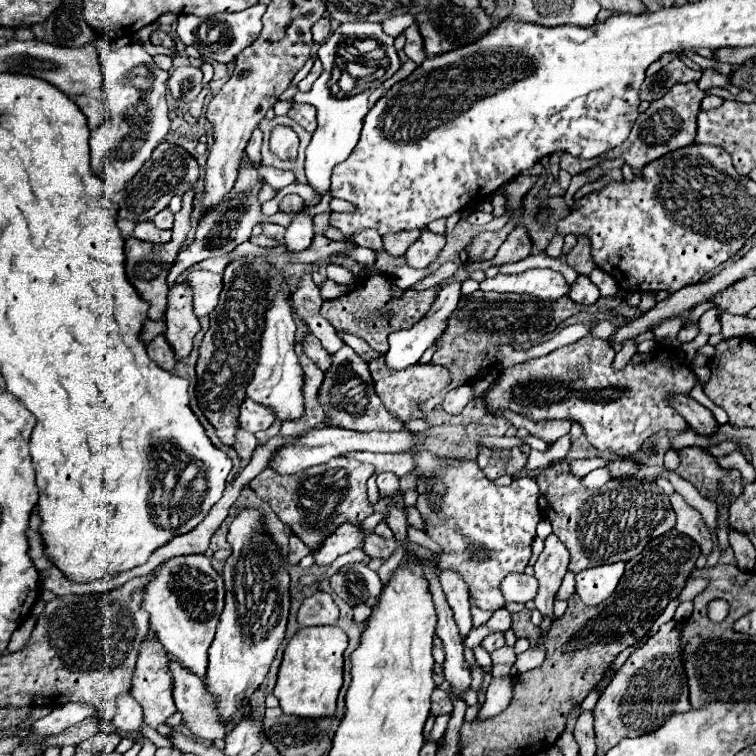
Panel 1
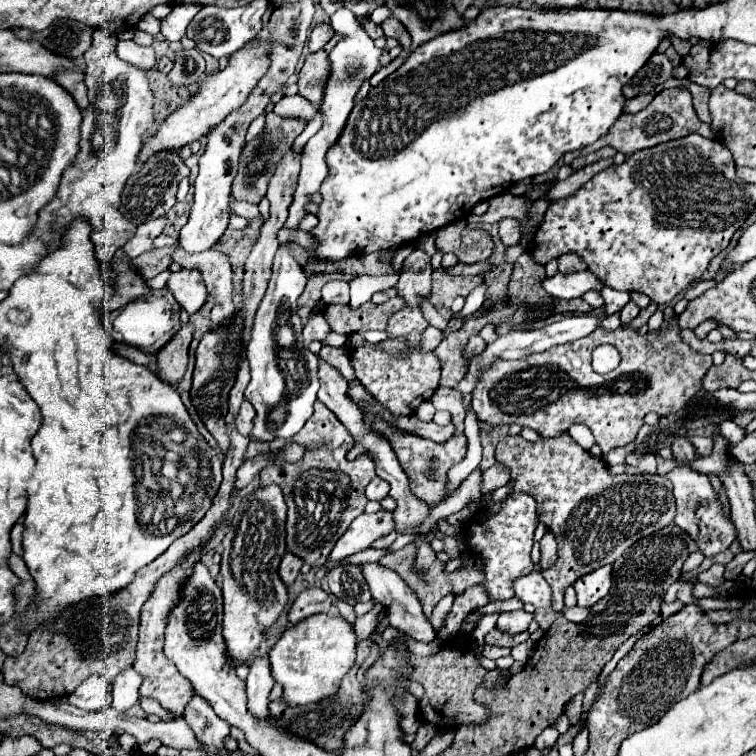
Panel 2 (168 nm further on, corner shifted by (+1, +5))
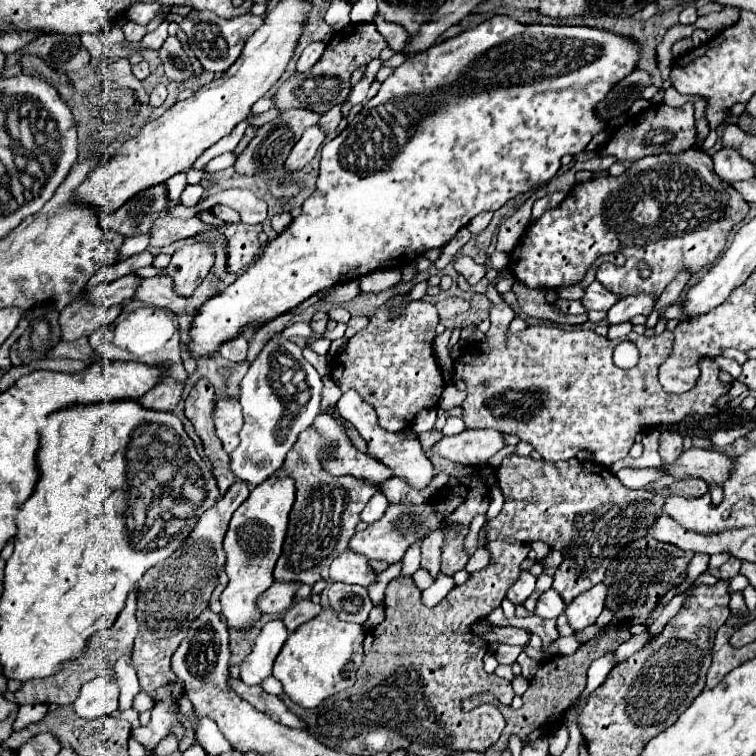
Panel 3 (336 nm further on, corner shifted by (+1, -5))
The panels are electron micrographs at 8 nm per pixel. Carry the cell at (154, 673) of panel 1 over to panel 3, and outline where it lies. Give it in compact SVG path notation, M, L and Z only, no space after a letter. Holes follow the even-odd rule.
M235 482L227 490L227 494L221 496L219 502L215 502L215 506L211 506L199 518L197 526L187 536L187 540L169 558L157 562L151 570L147 570L147 574L137 584L135 614L139 622L139 634L135 638L131 660L137 670L141 690L155 700L155 708L151 714L151 722L147 726L135 728L133 738L145 744L149 748L149 754L153 754L159 740L169 734L169 728L173 724L179 724L175 716L175 706L183 696L183 684L171 670L171 656L187 636L191 622L197 620L199 614L209 606L209 598L219 582L219 572L225 566L225 550L221 546L223 536L227 532L233 512L243 500L247 500L247 496L247 486Z

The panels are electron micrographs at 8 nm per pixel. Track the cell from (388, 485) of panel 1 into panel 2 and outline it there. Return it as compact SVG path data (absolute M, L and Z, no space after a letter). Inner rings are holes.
M375 476L375 478L369 482L369 486L367 486L367 498L379 502L379 500L383 500L387 494L389 494L389 484L387 484L387 480Z

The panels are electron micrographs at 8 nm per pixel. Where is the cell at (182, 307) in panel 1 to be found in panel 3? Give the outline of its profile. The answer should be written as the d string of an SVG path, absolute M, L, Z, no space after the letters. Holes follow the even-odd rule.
M165 378L159 386L149 390L139 402L147 410L167 410L167 412L173 412L177 402L181 400L181 392L183 392L183 384L181 382L177 382L173 378Z

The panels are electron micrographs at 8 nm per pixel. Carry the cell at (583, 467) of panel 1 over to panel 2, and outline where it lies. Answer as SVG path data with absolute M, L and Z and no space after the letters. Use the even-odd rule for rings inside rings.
M631 442L625 447L620 447L609 451L609 454L603 456L603 459L609 466L625 463L625 457L635 449L635 443Z

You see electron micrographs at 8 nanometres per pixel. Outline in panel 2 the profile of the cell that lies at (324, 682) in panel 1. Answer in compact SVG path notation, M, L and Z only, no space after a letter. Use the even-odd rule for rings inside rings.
M315 614L287 628L269 652L271 674L283 686L285 702L295 708L333 696L355 662L355 644L353 626L335 614Z

